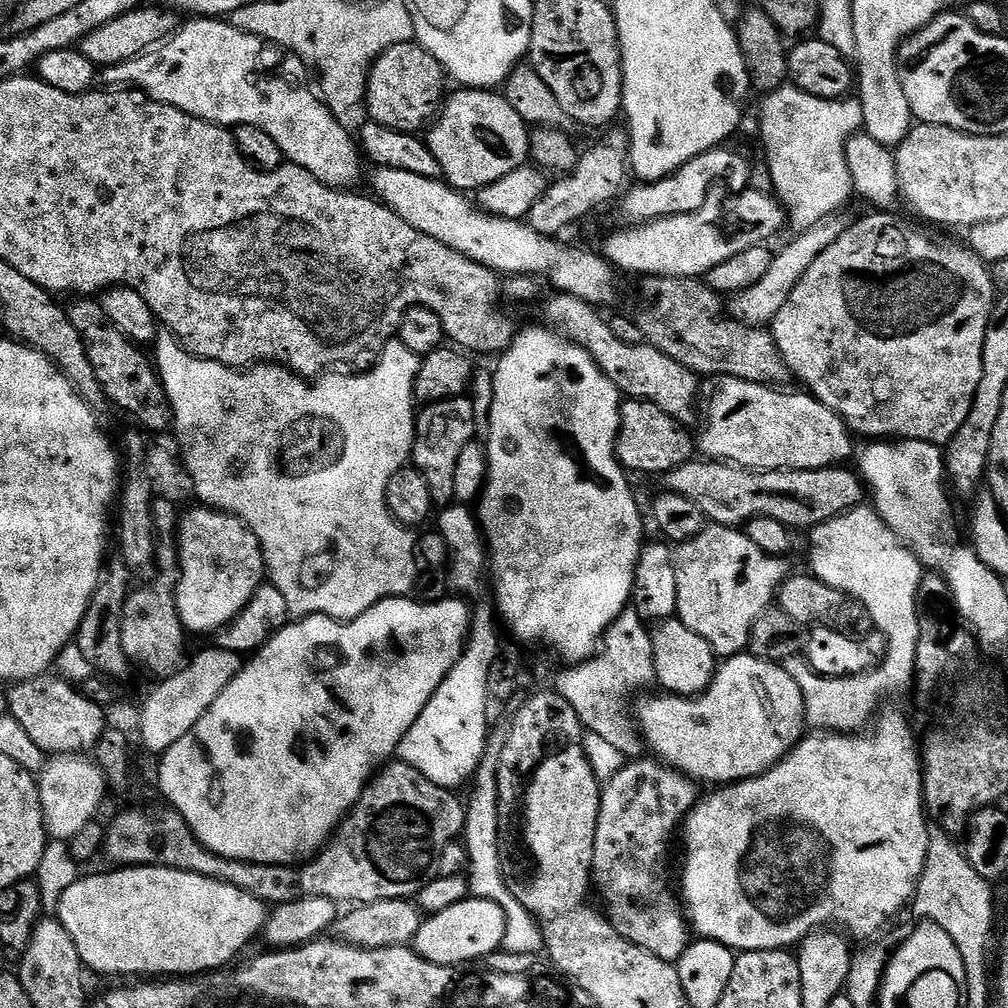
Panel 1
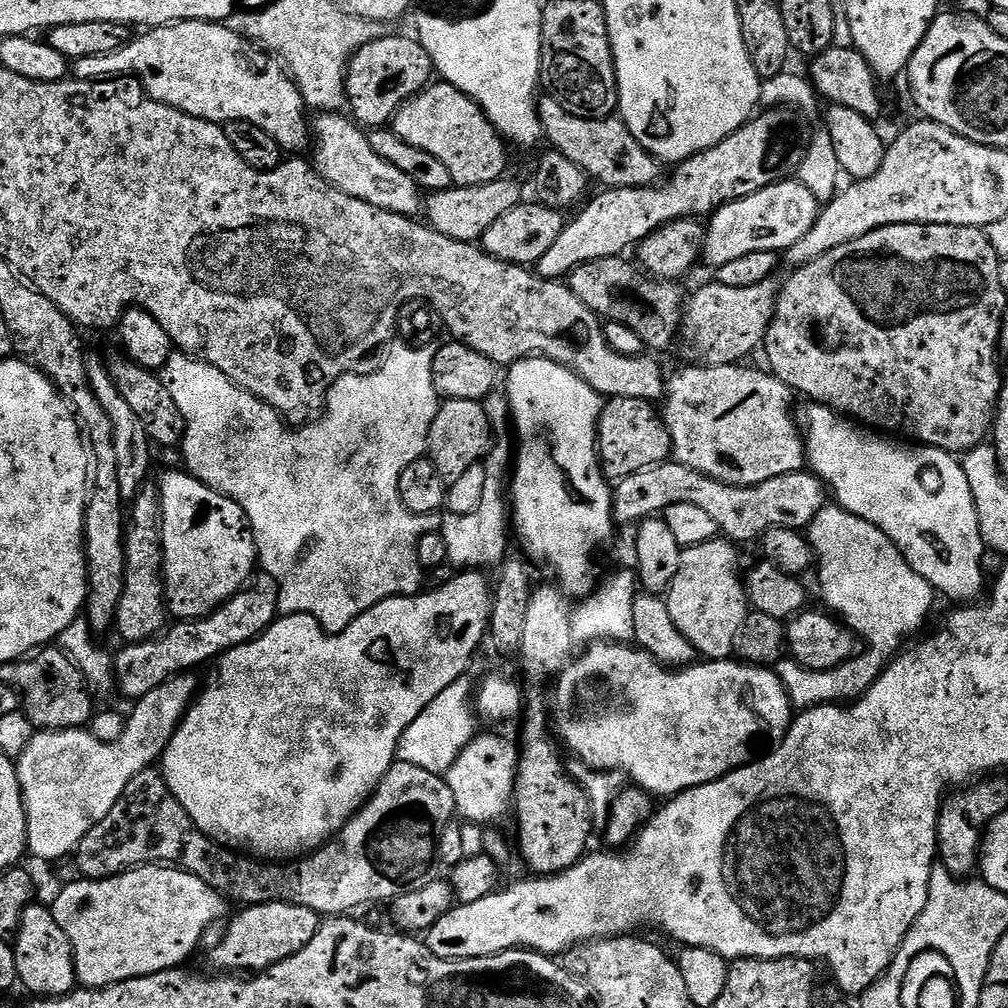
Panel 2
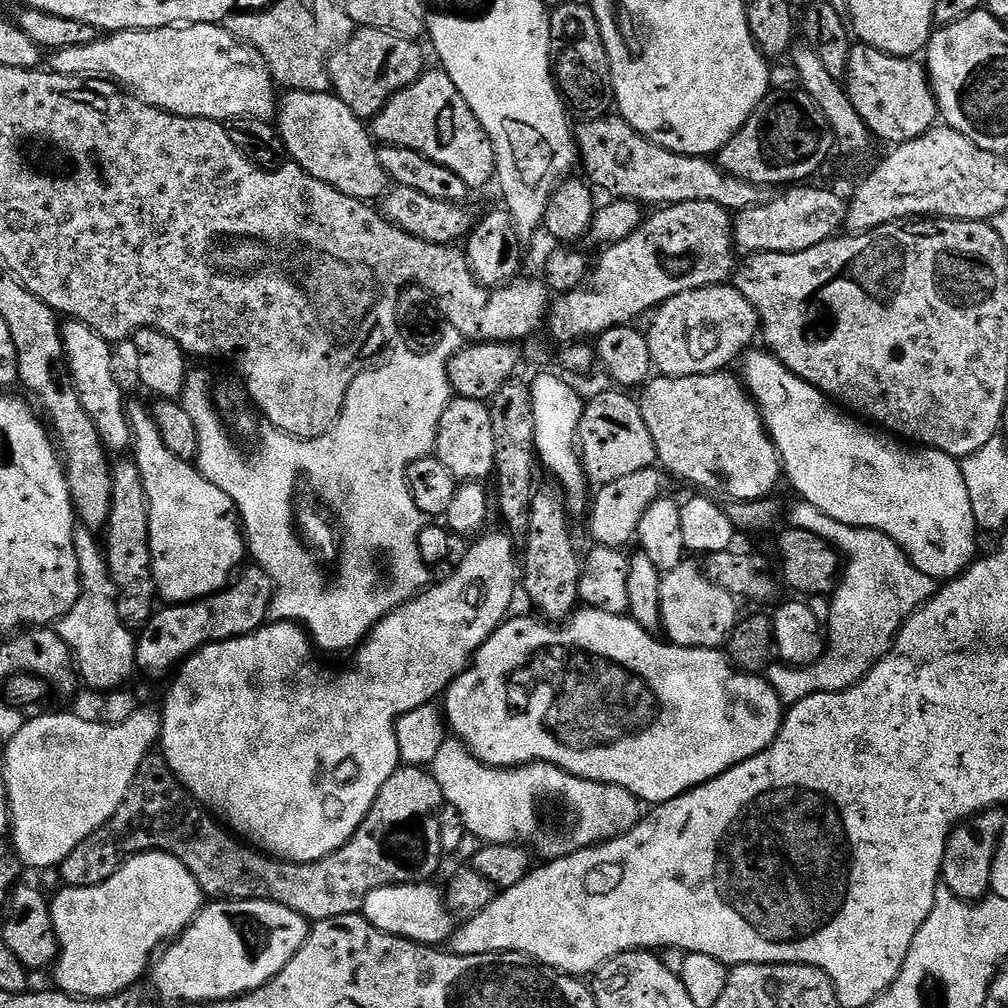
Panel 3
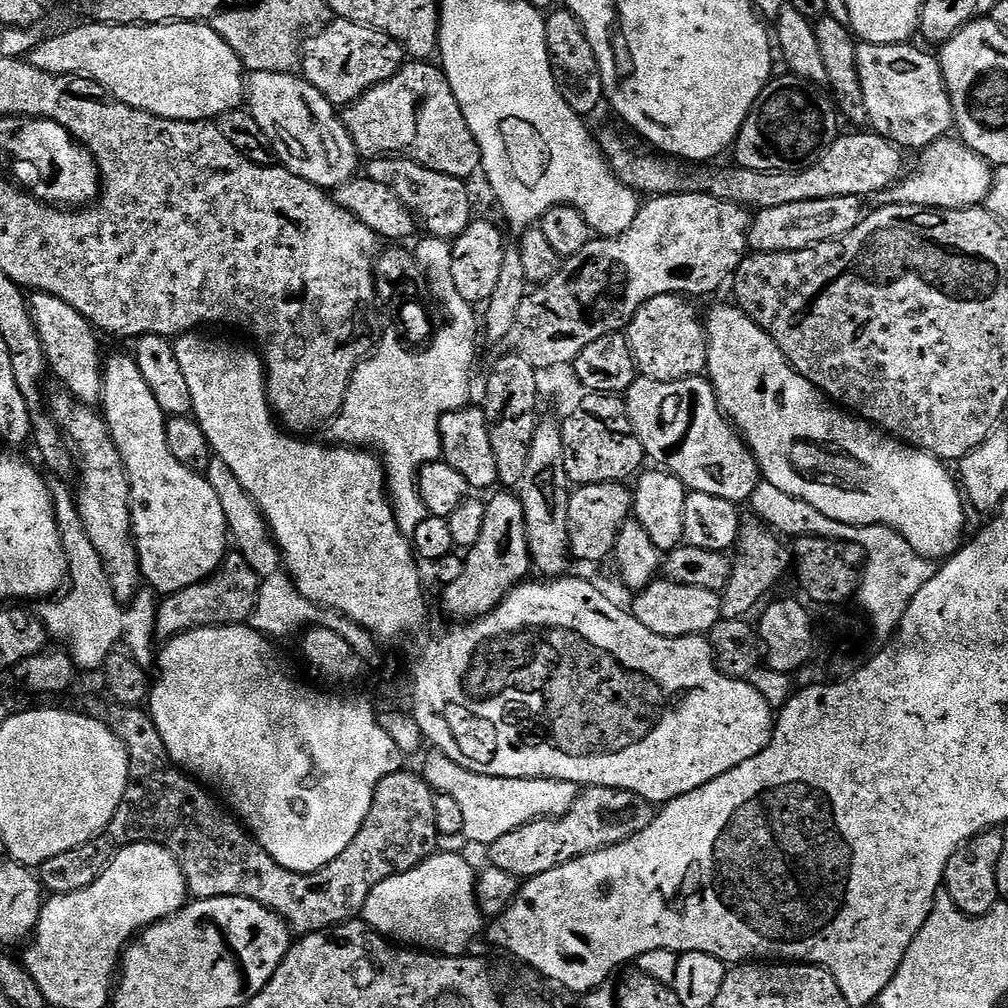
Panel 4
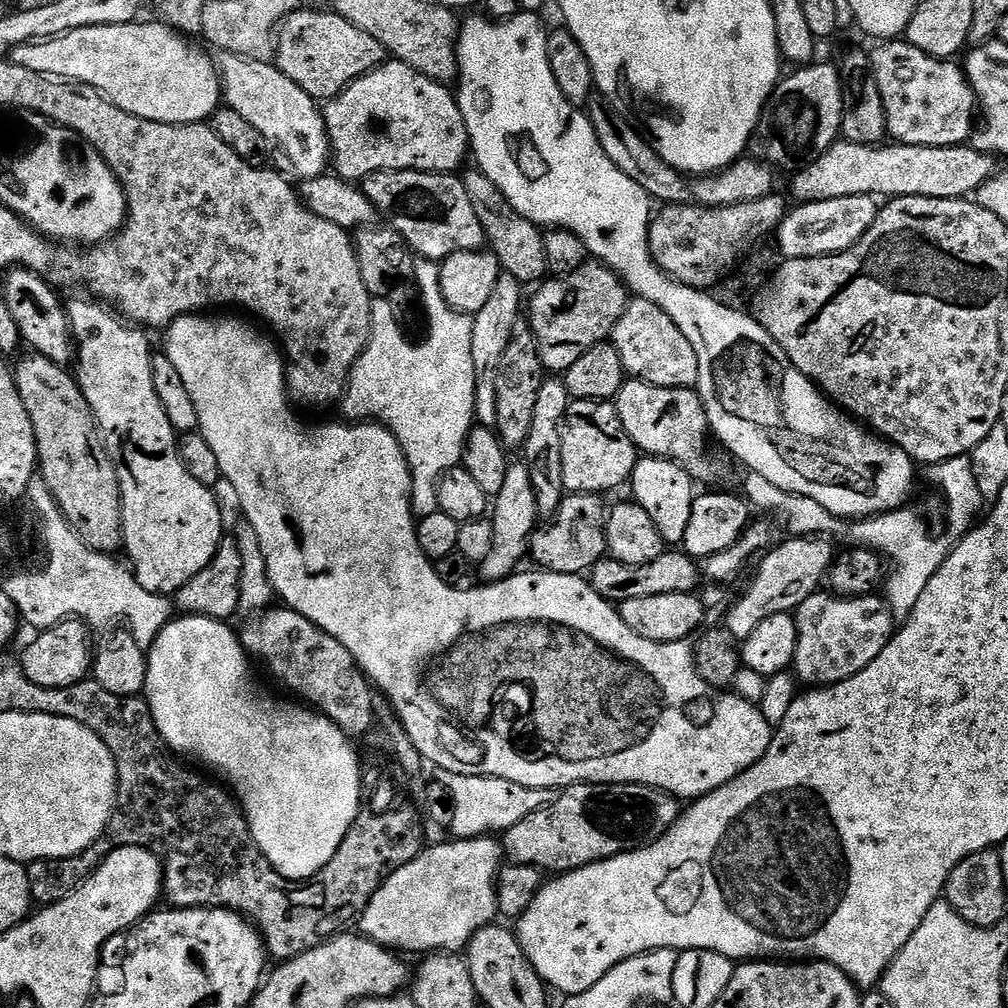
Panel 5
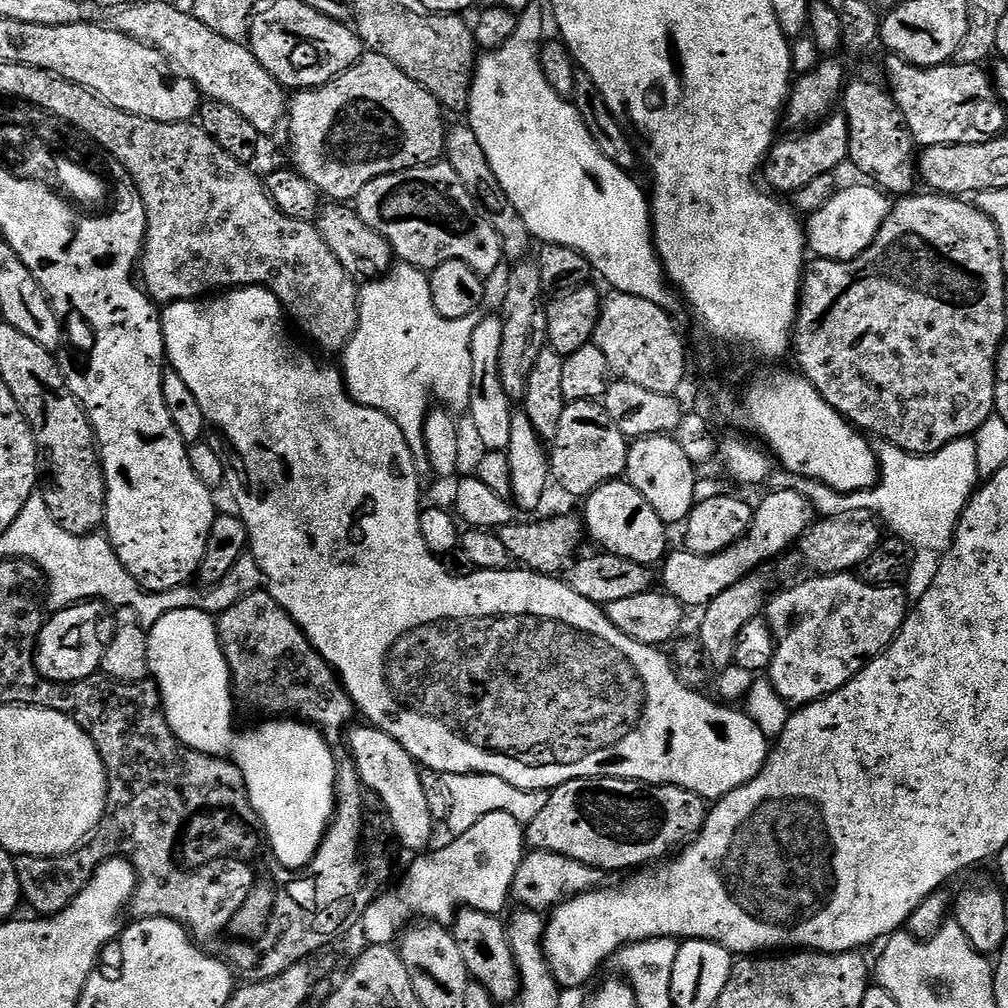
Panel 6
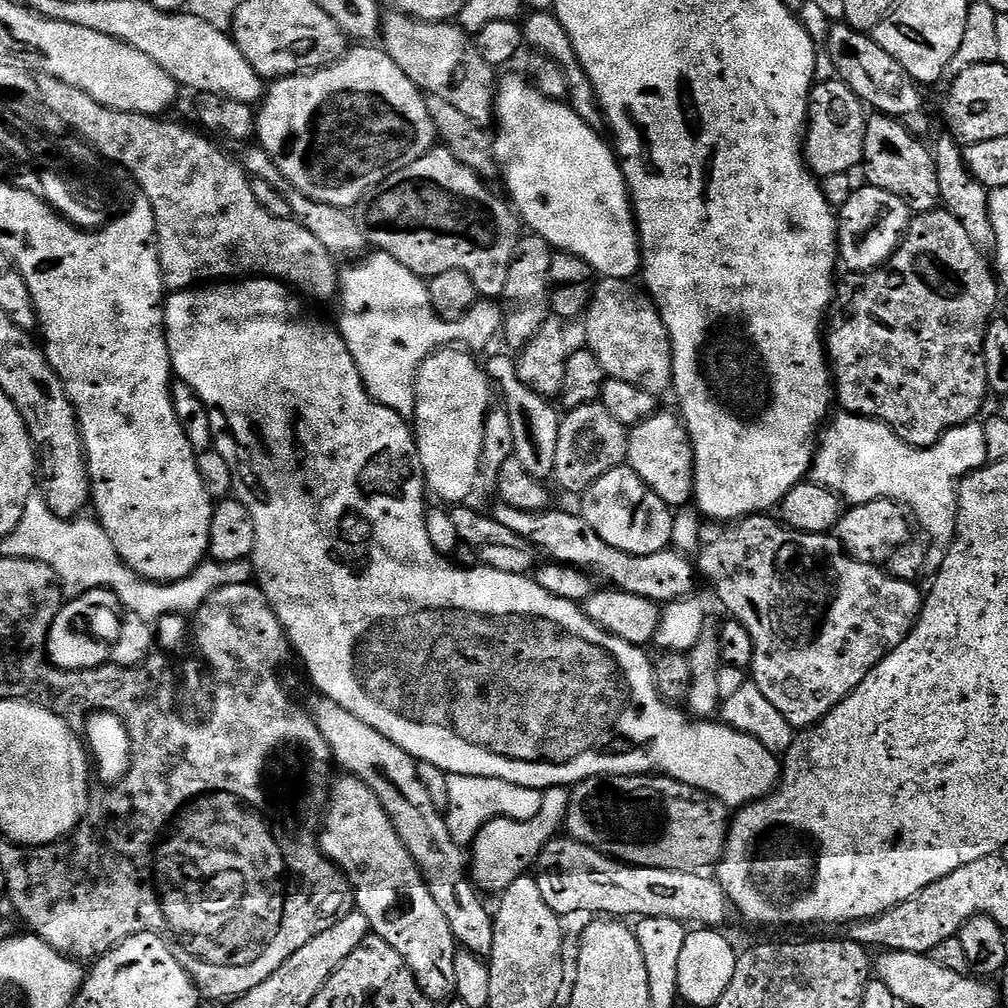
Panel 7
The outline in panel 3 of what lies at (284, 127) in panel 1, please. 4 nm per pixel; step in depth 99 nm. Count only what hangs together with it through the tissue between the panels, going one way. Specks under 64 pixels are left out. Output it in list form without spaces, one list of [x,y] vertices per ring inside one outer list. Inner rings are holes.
[[[186,24],[171,28],[151,28],[145,32],[113,32],[111,34],[101,35],[94,42],[90,42],[86,46],[70,46],[66,50],[53,52],[51,53],[50,59],[52,59],[50,68],[53,72],[57,72],[63,76],[87,76],[98,80],[111,80],[113,84],[119,86],[121,89],[127,90],[131,95],[143,100],[150,107],[160,108],[164,112],[172,112],[175,116],[189,116],[190,118],[219,120],[221,122],[241,120],[242,118],[269,121],[276,112],[278,92],[274,87],[272,75],[268,72],[268,67],[264,59],[255,50],[248,47],[241,40],[237,40],[235,36],[229,34],[220,24]]]

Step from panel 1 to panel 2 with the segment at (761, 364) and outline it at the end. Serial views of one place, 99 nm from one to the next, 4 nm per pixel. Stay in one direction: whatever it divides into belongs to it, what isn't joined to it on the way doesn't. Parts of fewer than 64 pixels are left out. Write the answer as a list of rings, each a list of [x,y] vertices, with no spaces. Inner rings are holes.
[[[611,256],[579,264],[566,277],[568,289],[578,294],[584,305],[605,321],[613,320],[630,326],[630,330],[642,338],[645,349],[653,353],[664,352],[671,346],[672,339],[677,339],[686,292],[679,288],[679,283],[653,278],[635,263],[627,264],[626,261],[624,256]]]

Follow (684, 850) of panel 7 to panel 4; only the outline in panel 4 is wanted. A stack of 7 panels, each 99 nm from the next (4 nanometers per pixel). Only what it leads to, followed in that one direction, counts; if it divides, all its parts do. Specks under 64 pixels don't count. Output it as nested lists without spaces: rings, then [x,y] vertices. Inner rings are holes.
[[[588,786],[577,795],[574,806],[570,806],[565,816],[535,820],[526,826],[518,826],[518,830],[510,830],[510,834],[502,834],[498,842],[487,845],[487,859],[498,866],[498,870],[506,870],[506,874],[514,874],[521,881],[526,881],[531,876],[546,874],[546,870],[554,870],[566,862],[642,834],[656,813],[652,803],[633,792]]]

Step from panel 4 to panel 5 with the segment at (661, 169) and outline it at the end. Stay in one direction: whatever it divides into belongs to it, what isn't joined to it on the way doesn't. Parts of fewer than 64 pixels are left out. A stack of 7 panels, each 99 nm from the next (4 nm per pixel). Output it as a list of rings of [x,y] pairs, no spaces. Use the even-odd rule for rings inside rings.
[[[841,138],[837,140],[835,144],[831,144],[821,156],[816,157],[816,159],[811,161],[807,166],[801,167],[799,171],[797,171],[801,172],[792,180],[792,192],[790,191],[790,196],[793,201],[803,202],[805,204],[809,204],[810,202],[822,202],[830,198],[848,198],[850,196],[870,196],[873,198],[881,198],[880,196],[884,196],[883,198],[893,198],[897,196],[925,196],[926,198],[938,199],[968,198],[975,194],[991,176],[996,175],[998,171],[998,165],[996,164],[998,164],[997,157],[987,152],[979,152],[974,146],[931,148],[930,146],[914,146],[895,142],[888,142],[881,146],[878,144],[859,144],[858,142],[850,142],[849,140]]]

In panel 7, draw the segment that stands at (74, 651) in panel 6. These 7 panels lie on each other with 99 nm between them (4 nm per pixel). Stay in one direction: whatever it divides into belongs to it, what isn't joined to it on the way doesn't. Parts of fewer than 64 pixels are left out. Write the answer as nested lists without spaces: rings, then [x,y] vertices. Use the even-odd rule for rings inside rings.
[[[95,588],[81,596],[71,597],[54,618],[54,626],[48,628],[49,665],[61,672],[85,672],[109,663],[114,639],[113,625],[121,612],[121,602],[110,588]]]

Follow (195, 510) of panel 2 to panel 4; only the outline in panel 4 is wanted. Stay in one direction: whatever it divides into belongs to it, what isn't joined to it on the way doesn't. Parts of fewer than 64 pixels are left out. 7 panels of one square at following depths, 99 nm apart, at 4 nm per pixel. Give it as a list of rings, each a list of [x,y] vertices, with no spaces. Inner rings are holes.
[[[131,355],[112,356],[104,360],[102,415],[128,471],[132,495],[132,536],[136,540],[143,583],[147,587],[149,584],[159,594],[167,594],[186,590],[186,586],[202,582],[218,571],[220,563],[230,551],[226,514],[208,479],[201,473],[186,470],[186,466],[182,466],[182,462],[170,454],[170,446],[166,446],[165,414],[158,406],[158,398],[150,394],[150,386],[146,386],[146,378],[142,378],[142,370],[138,370]]]

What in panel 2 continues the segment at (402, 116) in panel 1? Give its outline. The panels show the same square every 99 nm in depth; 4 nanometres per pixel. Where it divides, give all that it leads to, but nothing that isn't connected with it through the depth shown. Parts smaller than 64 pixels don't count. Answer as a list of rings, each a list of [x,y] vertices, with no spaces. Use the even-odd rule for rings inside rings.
[[[386,34],[355,52],[348,63],[347,107],[352,107],[351,115],[365,129],[383,128],[395,117],[404,101],[428,87],[433,76],[432,59],[419,39]]]

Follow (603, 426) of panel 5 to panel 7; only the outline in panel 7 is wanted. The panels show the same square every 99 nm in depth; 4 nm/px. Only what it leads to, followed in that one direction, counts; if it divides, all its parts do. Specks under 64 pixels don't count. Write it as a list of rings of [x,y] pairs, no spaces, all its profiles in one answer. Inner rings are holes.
[[[602,402],[565,411],[558,430],[558,454],[554,454],[551,479],[568,492],[582,494],[602,474],[619,468],[628,458],[629,429]]]

